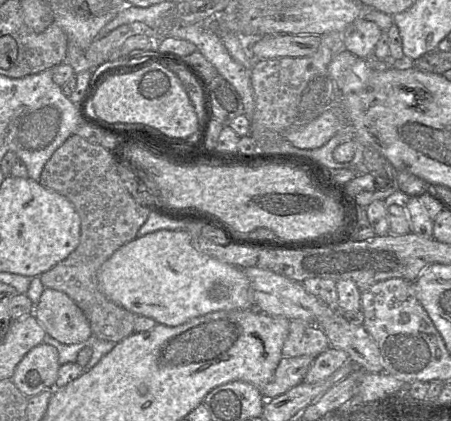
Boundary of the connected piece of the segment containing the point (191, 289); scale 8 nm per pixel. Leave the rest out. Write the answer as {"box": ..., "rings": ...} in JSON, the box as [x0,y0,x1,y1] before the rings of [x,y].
{"box":[98,230,254,326],"rings":[[[158,230],[125,243],[103,263],[98,283],[114,303],[167,326],[179,326],[210,312],[254,307],[243,268],[199,252],[184,230]]]}

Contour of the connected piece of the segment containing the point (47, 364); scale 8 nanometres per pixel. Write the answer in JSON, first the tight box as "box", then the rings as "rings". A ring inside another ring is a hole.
{"box":[11,342,59,397],"rings":[[[43,342],[22,358],[11,380],[21,393],[32,397],[44,390],[56,388],[59,367],[58,350]]]}

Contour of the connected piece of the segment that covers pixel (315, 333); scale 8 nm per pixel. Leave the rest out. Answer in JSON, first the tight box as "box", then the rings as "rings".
{"box":[283,319,330,357],"rings":[[[301,319],[290,320],[289,333],[283,344],[283,357],[318,356],[330,347],[324,331]]]}

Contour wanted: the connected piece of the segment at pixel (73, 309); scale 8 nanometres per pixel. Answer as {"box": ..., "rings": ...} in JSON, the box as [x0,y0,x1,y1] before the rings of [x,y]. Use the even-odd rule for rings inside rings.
{"box":[34,288,92,344],"rings":[[[45,288],[34,315],[46,333],[63,344],[84,342],[92,335],[84,312],[61,291]]]}

